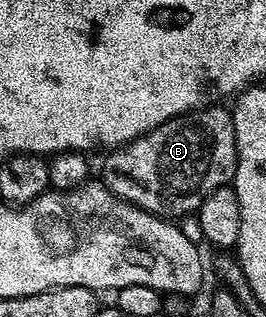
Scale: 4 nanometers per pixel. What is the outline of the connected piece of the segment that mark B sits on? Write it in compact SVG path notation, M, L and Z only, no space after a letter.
M209 104L199 110L190 110L177 118L159 124L151 132L139 136L134 142L108 151L105 163L101 166L100 181L117 198L156 214L166 220L180 220L187 214L194 213L201 207L203 200L215 188L228 186L233 181L233 173L237 167L237 145L235 144L235 128L231 114L221 104Z

